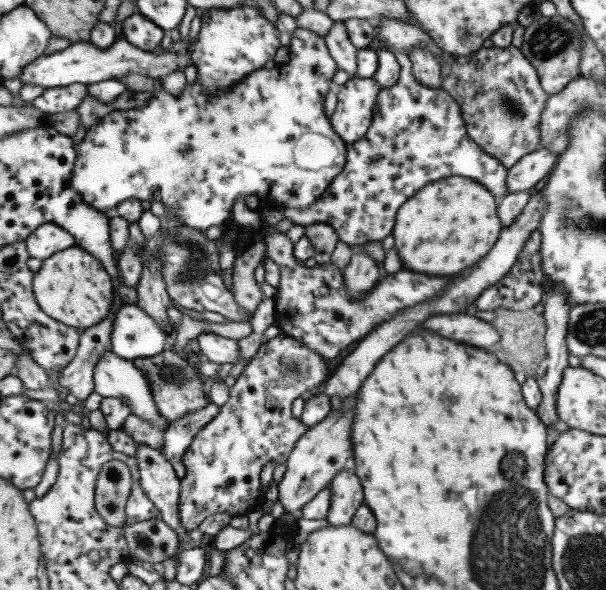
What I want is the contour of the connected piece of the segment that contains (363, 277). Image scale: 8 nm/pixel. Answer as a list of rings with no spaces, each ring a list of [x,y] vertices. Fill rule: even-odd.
[[[364,252],[354,255],[344,273],[351,298],[369,294],[381,280],[381,271],[379,271],[377,261]]]

